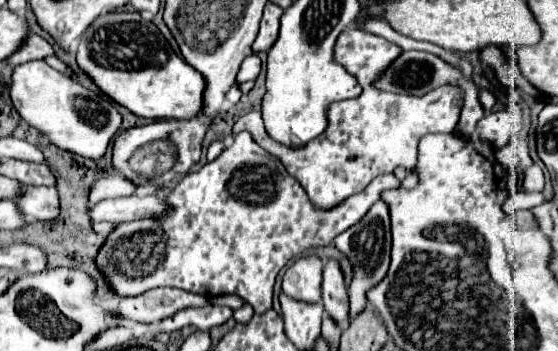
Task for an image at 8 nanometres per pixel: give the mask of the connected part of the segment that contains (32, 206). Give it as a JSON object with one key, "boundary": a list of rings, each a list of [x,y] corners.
{"boundary":[[[24,186],[26,192],[18,196],[18,208],[22,208],[22,217],[26,223],[48,222],[60,214],[60,198],[58,190],[50,186]]]}

